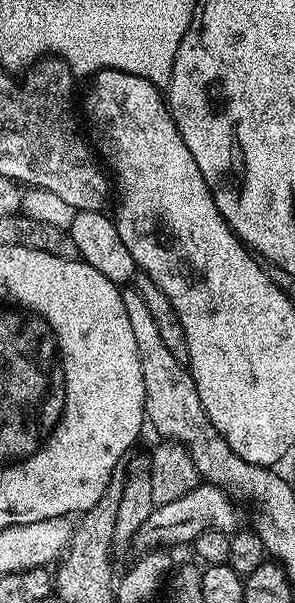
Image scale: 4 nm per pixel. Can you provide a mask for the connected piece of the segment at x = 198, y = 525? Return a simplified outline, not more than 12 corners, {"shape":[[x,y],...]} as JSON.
{"shape":[[201,482],[153,506],[137,552],[195,544],[241,526],[237,500]]}

